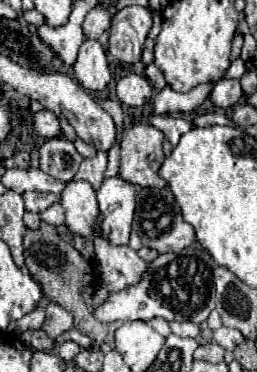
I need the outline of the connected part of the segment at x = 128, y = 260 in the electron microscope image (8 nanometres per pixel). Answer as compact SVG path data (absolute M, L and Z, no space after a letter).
M99 215L95 231L93 231L95 275L107 291L117 293L125 289L127 285L137 283L143 271L147 269L147 263L129 245L109 243L101 233L101 221L103 217Z

